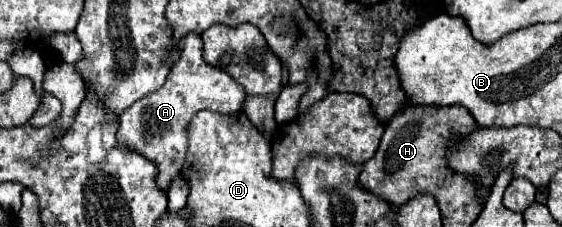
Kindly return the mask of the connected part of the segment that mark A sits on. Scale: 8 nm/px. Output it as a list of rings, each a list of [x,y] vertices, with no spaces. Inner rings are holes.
[[[197,33],[185,35],[185,39],[179,41],[179,51],[181,57],[169,71],[165,85],[145,99],[133,103],[133,107],[129,107],[125,115],[119,117],[121,123],[117,129],[119,145],[137,151],[157,167],[155,181],[163,193],[169,191],[171,181],[181,173],[187,151],[185,125],[189,119],[201,109],[211,109],[217,113],[241,113],[247,97],[245,89],[239,87],[229,73],[205,63],[203,43]]]

